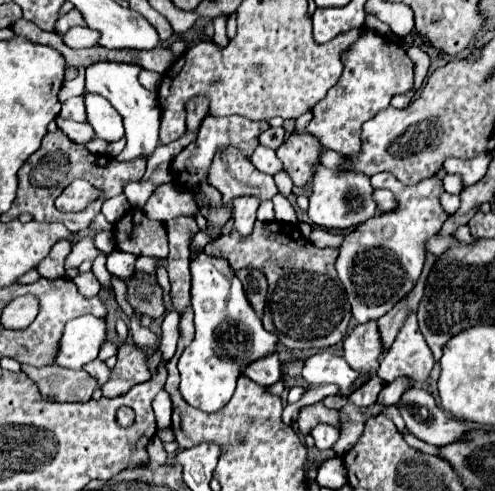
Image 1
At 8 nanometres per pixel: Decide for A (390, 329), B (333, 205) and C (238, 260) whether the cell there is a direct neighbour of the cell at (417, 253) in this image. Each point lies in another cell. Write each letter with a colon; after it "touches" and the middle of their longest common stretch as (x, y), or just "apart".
A: touches (417, 278)
B: touches (365, 220)
C: touches (342, 284)

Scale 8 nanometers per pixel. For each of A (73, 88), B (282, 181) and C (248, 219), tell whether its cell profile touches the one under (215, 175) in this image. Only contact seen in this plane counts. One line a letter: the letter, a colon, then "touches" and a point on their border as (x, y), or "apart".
A: apart
B: touches (275, 184)
C: touches (247, 195)

